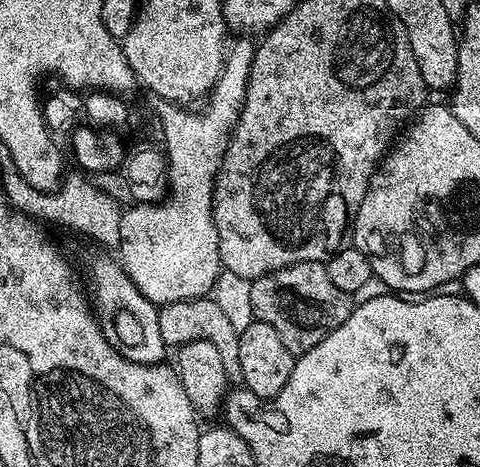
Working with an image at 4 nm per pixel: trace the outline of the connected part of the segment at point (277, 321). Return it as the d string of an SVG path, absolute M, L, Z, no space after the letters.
M315 260L280 268L251 283L253 318L273 327L279 338L283 338L283 346L287 346L294 357L304 356L319 346L327 334L347 322L354 307L352 295L339 290L339 286L331 282L331 274L327 274L325 264Z

